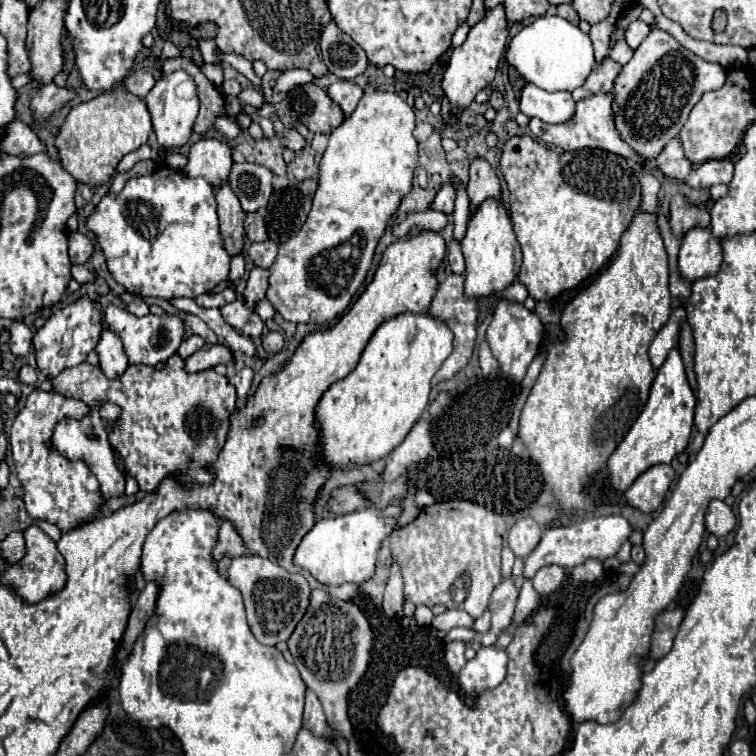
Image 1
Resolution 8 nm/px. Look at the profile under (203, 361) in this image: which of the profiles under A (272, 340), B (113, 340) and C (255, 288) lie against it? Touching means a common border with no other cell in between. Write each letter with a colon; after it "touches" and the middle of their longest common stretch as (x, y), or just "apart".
A: apart
B: apart
C: apart

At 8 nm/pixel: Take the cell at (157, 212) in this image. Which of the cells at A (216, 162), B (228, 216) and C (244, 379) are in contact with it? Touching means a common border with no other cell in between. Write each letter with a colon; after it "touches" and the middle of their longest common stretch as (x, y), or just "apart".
A: touches (199, 176)
B: touches (218, 226)
C: apart

